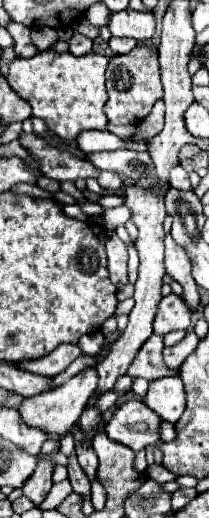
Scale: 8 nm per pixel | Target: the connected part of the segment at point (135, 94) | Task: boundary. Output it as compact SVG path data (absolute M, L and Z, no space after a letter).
M135 46L129 54L113 56L107 66L107 102L105 114L111 124L129 124L129 120L143 120L153 104L163 96L163 86L159 80L159 60L157 48Z

